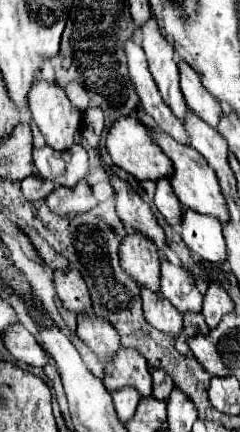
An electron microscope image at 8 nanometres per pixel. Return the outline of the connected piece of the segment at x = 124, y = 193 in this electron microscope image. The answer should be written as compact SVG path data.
M111 177L111 185L113 185L115 195L117 195L117 215L119 215L121 223L127 229L145 235L157 247L159 257L167 259L167 255L165 255L165 249L167 249L165 231L157 223L157 217L153 215L149 205L129 187L127 181L123 181L119 177Z

